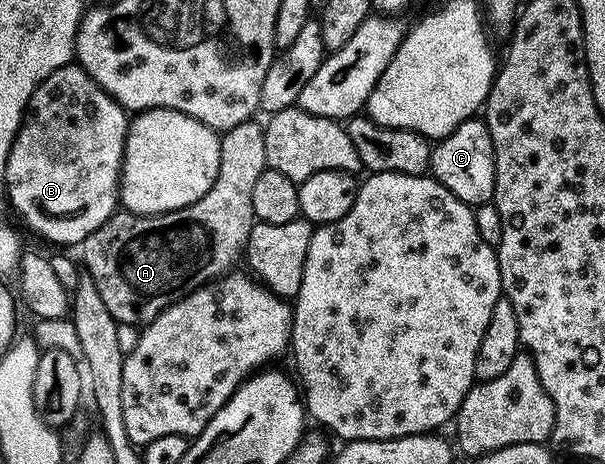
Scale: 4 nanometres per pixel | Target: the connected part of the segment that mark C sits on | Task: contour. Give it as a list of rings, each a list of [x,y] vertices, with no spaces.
[[[484,119],[464,120],[451,134],[440,137],[429,153],[429,172],[463,203],[470,206],[490,203],[495,190],[495,150]]]

